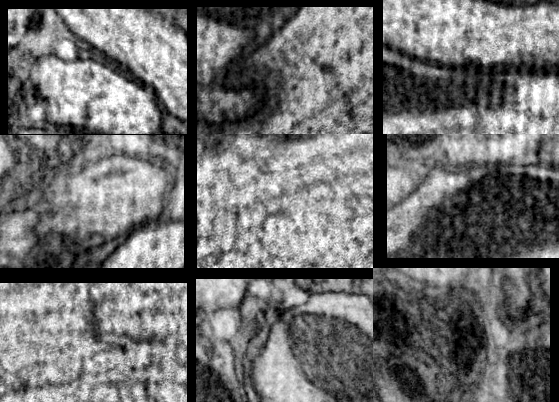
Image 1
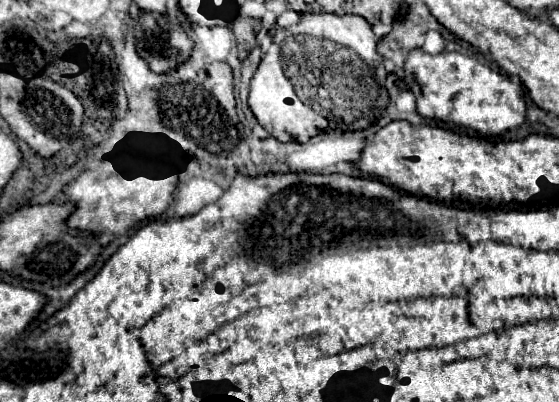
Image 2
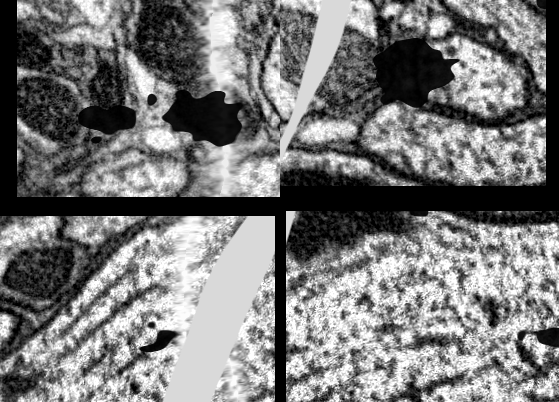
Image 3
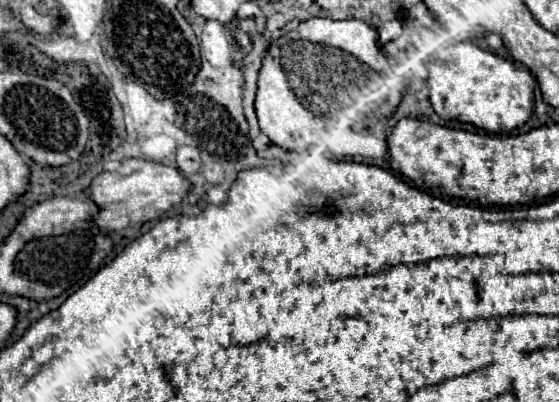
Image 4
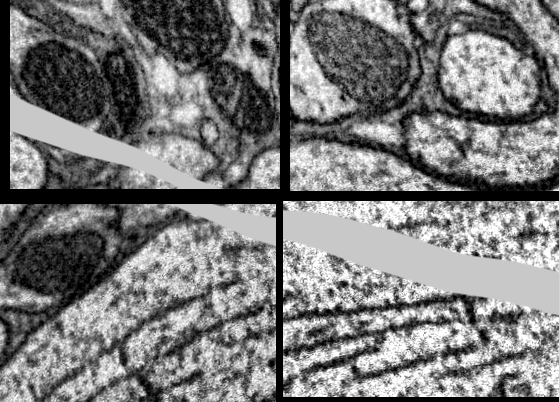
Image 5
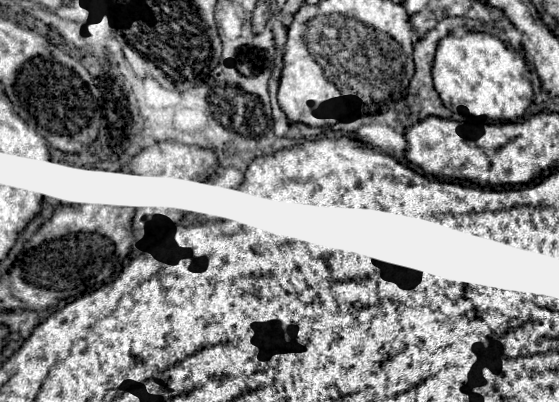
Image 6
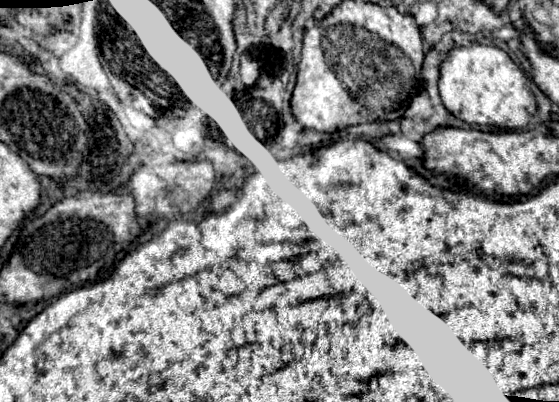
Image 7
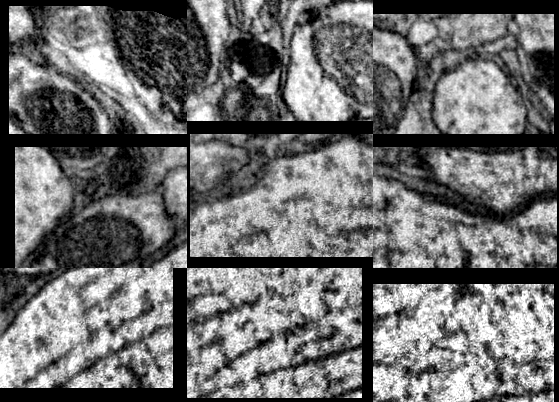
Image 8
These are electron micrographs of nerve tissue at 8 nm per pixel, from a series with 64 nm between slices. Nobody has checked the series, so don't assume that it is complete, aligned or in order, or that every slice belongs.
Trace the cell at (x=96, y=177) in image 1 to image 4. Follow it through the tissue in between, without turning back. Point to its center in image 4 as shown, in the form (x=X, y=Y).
(x=141, y=191)

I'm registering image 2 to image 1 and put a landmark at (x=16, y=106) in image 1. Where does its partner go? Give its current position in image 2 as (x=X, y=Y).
(x=381, y=97)

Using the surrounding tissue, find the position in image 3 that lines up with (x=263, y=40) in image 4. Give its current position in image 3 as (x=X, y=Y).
(x=275, y=19)

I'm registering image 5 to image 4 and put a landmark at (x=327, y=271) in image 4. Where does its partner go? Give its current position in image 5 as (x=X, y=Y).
(x=318, y=286)

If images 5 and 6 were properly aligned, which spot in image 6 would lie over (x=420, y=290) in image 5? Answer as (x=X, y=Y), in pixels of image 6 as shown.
(x=418, y=297)

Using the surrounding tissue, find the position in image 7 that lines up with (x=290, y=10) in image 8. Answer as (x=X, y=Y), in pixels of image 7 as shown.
(x=306, y=11)

